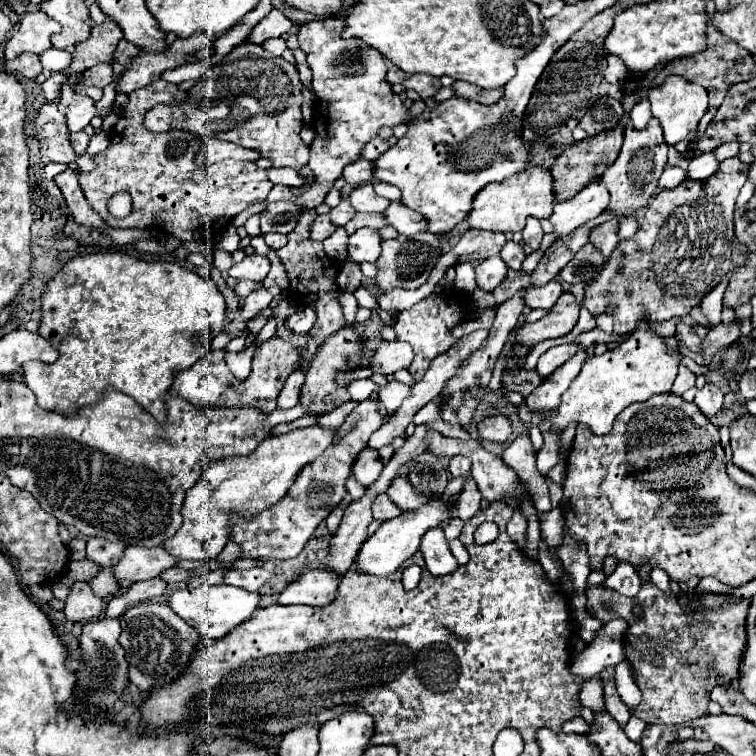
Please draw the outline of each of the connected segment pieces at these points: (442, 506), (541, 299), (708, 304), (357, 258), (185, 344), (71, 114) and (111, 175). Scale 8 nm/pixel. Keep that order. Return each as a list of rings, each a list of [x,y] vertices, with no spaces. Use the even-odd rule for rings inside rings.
[[[435,499],[433,503],[425,503],[423,507],[419,507],[415,511],[407,511],[395,519],[383,521],[381,527],[371,537],[367,537],[367,541],[361,545],[357,559],[353,563],[355,571],[373,575],[373,577],[387,577],[387,575],[395,573],[403,565],[403,561],[409,559],[419,549],[419,541],[421,541],[423,533],[431,527],[439,527],[441,523],[445,523],[449,519],[449,505],[451,503],[443,503],[443,501]]]
[[[549,281],[547,285],[543,287],[537,287],[537,289],[529,289],[525,293],[525,301],[531,309],[537,309],[537,307],[543,307],[543,309],[549,309],[553,307],[553,303],[559,299],[559,295],[563,293],[563,287],[559,281]]]
[[[729,271],[727,275],[723,275],[721,283],[717,287],[713,287],[713,291],[709,291],[709,295],[705,295],[705,299],[701,299],[701,303],[699,303],[699,309],[709,319],[709,325],[711,327],[715,327],[715,325],[721,323],[721,311],[723,311],[721,299],[723,299],[725,287],[729,283],[729,275],[733,275],[733,271]]]
[[[363,227],[357,233],[349,235],[347,253],[349,253],[349,259],[355,261],[355,263],[361,263],[361,261],[373,263],[381,253],[381,237],[379,237],[379,233],[375,229]]]
[[[93,253],[93,255],[77,255],[75,259],[71,259],[69,263],[63,265],[63,269],[55,275],[55,279],[49,281],[47,291],[41,297],[41,311],[43,311],[43,319],[39,325],[39,335],[45,337],[57,351],[59,351],[59,359],[51,365],[43,365],[39,361],[29,361],[23,363],[23,377],[27,387],[35,393],[37,403],[45,409],[53,409],[59,411],[63,415],[73,415],[79,409],[83,409],[85,405],[97,403],[103,399],[105,391],[109,387],[133,397],[147,413],[151,413],[161,425],[165,425],[167,421],[167,405],[165,405],[165,393],[169,391],[171,383],[173,383],[173,375],[189,369],[197,359],[201,359],[203,355],[207,355],[211,351],[211,341],[213,337],[223,329],[223,321],[225,321],[225,299],[221,295],[221,291],[217,289],[217,285],[210,278],[205,279],[177,263],[163,263],[163,261],[155,261],[155,263],[147,263],[141,259],[135,259],[131,255],[125,253]]]
[[[75,93],[67,107],[67,125],[69,131],[81,131],[89,125],[89,121],[97,115],[95,101],[85,93]]]
[[[155,81],[155,83],[151,83],[143,89],[137,89],[137,91],[129,93],[129,105],[125,107],[123,115],[119,117],[119,123],[111,131],[111,145],[103,153],[95,155],[95,161],[99,163],[97,169],[91,171],[91,173],[79,173],[79,185],[81,185],[81,189],[87,197],[87,203],[105,219],[105,223],[109,227],[147,229],[151,225],[161,225],[167,233],[185,241],[185,231],[189,231],[189,229],[199,229],[203,225],[227,227],[237,213],[241,213],[243,209],[247,209],[255,203],[261,203],[267,197],[267,193],[271,191],[273,183],[267,179],[265,169],[259,169],[251,161],[227,159],[227,161],[215,163],[207,169],[197,169],[193,159],[195,159],[199,141],[193,133],[187,133],[187,131],[153,133],[153,131],[145,129],[143,119],[145,119],[145,113],[151,107],[155,107],[159,103],[175,103],[175,101],[183,99],[183,93],[185,91],[181,91],[177,85],[171,85],[171,83],[165,83],[165,81]],[[117,191],[127,191],[133,197],[133,211],[125,219],[115,219],[107,209],[109,199]]]

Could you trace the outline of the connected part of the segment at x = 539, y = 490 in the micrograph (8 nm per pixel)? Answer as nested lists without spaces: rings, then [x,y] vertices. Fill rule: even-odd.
[[[525,433],[517,435],[517,439],[503,451],[503,461],[515,469],[521,481],[529,485],[529,493],[535,501],[535,507],[539,511],[549,511],[551,497],[547,489],[547,479],[535,467],[535,449]]]

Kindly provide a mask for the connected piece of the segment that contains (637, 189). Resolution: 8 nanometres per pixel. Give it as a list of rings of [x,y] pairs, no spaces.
[[[651,119],[643,131],[635,131],[631,123],[625,127],[625,141],[617,161],[601,175],[601,181],[609,189],[611,201],[605,211],[609,211],[615,219],[623,219],[627,215],[637,215],[641,209],[649,205],[655,195],[655,187],[663,167],[667,165],[667,143],[663,139],[661,125],[657,119]]]

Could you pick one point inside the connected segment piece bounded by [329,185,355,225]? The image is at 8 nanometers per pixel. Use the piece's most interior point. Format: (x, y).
(343, 212)

